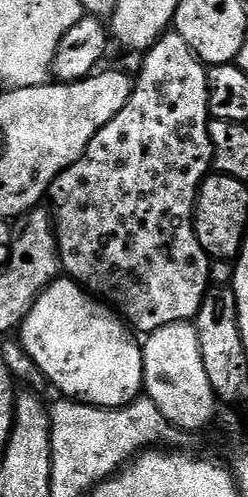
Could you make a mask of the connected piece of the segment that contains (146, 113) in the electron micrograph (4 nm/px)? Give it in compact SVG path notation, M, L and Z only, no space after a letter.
M167 32L145 51L142 62L142 71L134 78L134 91L124 104L124 108L86 146L84 156L76 160L50 185L48 206L52 211L54 234L58 237L58 257L60 266L69 277L73 278L79 286L90 291L99 299L105 300L139 335L145 336L164 328L168 324L177 322L190 322L197 319L200 312L200 304L204 300L210 284L210 255L204 252L200 240L194 231L194 206L198 203L198 190L203 179L213 167L212 144L210 136L209 92L207 88L207 67L201 63L184 38L179 34Z

